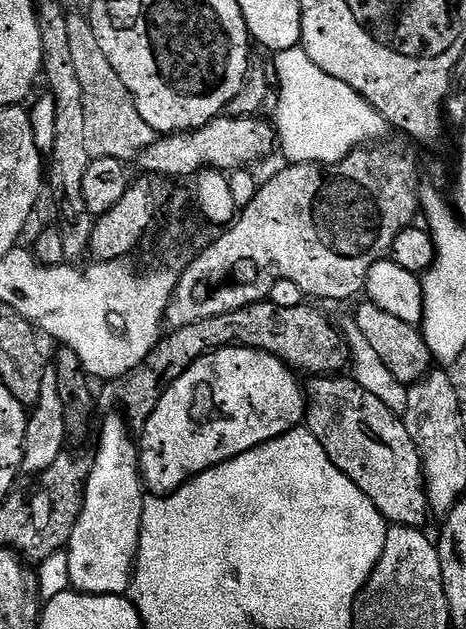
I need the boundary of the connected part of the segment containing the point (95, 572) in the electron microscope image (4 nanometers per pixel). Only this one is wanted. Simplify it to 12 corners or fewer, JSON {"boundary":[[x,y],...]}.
{"boundary":[[128,421],[99,432],[70,587],[124,595],[145,485]]}

